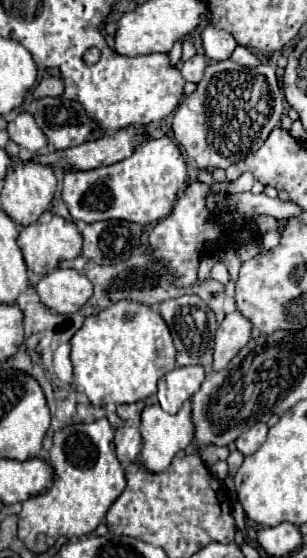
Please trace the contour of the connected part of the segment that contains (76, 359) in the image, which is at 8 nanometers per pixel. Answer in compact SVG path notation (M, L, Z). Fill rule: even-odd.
M119 301L89 317L71 339L71 361L75 367L73 387L85 393L93 405L135 403L157 393L157 381L175 367L175 347L163 317L137 301Z

